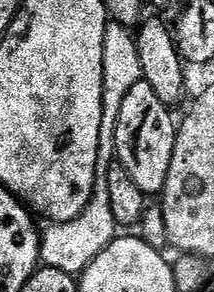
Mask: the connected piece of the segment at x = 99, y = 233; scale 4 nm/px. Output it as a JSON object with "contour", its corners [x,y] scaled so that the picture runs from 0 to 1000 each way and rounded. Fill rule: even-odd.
{"contour":[[[509,72],[477,151],[477,452],[458,452],[458,575],[439,658],[421,671],[421,699],[402,699],[393,723],[346,740],[346,753],[238,764],[220,777],[229,788],[201,791],[187,818],[187,890],[210,914],[369,945],[551,812],[533,723],[514,712],[495,603],[542,555],[542,442],[551,384],[570,384],[570,342],[589,342],[589,315],[607,315],[626,288],[664,277],[668,260],[664,205],[645,205],[621,106],[603,92]]]}

